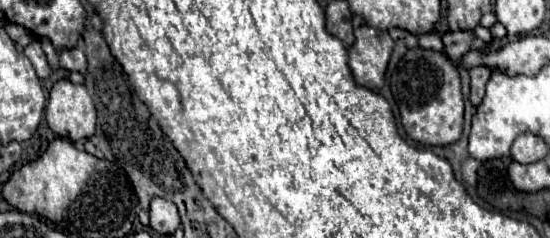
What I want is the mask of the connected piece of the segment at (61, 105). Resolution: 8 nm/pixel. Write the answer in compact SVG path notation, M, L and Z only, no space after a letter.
M57 80L49 92L49 102L45 108L45 118L49 128L77 142L89 138L95 132L95 106L85 86L71 84L69 80Z

